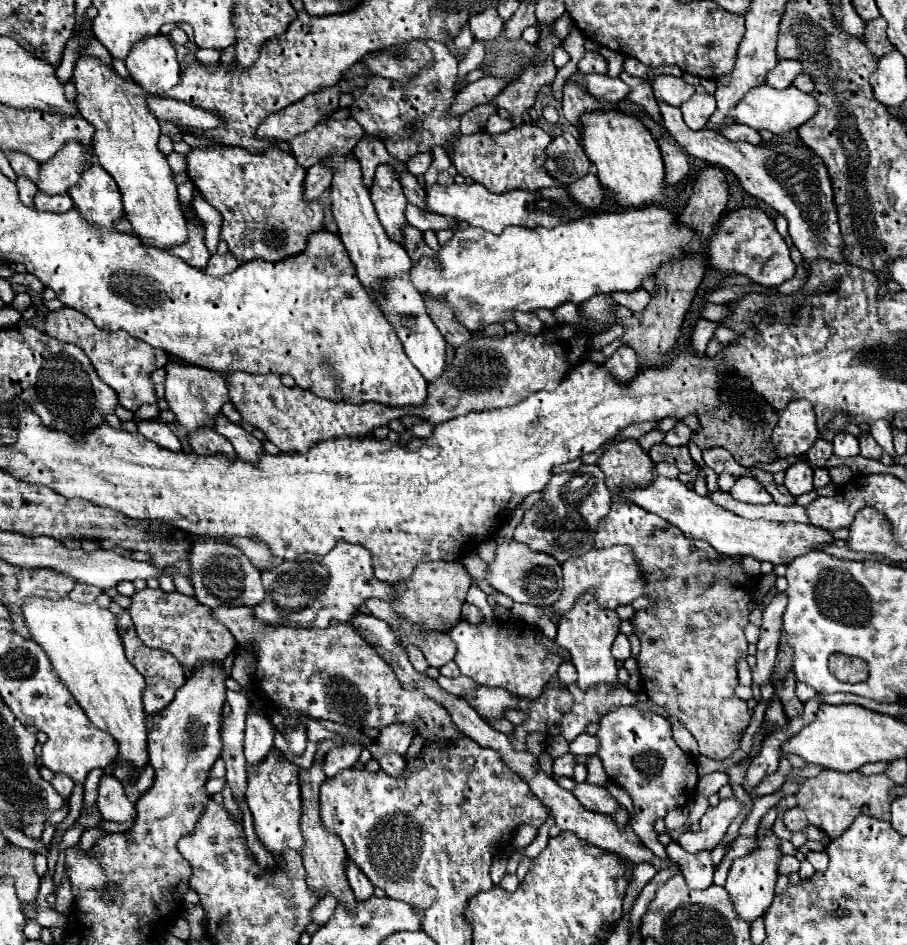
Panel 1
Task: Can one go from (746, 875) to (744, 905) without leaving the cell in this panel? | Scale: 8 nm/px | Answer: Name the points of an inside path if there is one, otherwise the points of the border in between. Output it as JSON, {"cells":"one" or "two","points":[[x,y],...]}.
{"cells":"one","points":[[754,899]]}

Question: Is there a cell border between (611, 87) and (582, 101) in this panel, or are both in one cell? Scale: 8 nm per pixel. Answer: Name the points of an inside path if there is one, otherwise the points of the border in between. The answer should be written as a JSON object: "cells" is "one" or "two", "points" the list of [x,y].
{"cells":"two","points":[[582,85],[594,98],[597,98],[602,103]]}

